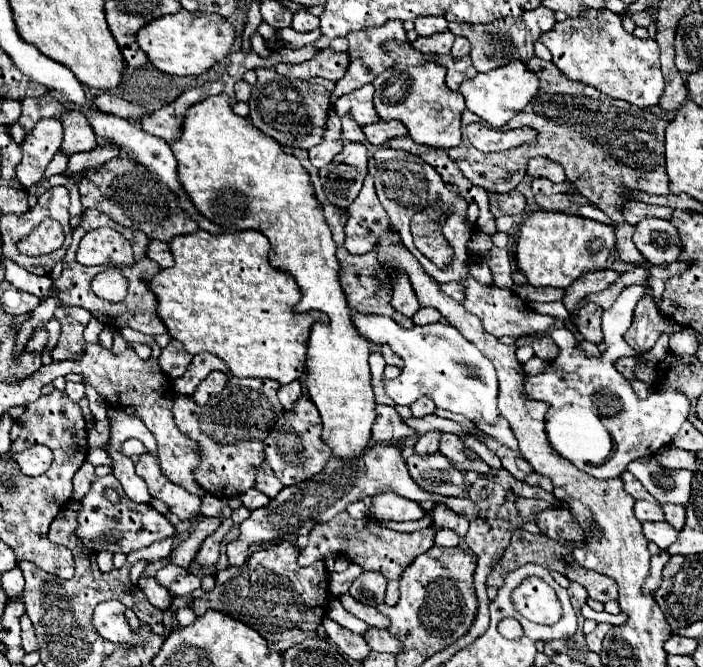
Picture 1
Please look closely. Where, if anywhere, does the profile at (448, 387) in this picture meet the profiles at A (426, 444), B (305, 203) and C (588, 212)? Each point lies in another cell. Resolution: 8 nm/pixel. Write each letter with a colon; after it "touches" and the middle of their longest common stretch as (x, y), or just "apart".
A: apart
B: touches (356, 329)
C: apart

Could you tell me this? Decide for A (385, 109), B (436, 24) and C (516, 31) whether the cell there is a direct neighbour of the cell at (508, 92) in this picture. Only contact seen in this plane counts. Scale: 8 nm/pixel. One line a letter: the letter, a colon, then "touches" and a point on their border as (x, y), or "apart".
A: touches (463, 99)
B: apart
C: touches (502, 65)

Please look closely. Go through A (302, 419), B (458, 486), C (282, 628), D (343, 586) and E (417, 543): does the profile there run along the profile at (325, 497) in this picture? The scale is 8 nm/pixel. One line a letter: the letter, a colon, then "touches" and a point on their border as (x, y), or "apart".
A: touches (311, 476)
B: touches (427, 490)
C: touches (281, 540)
D: apart
E: touches (454, 511)

